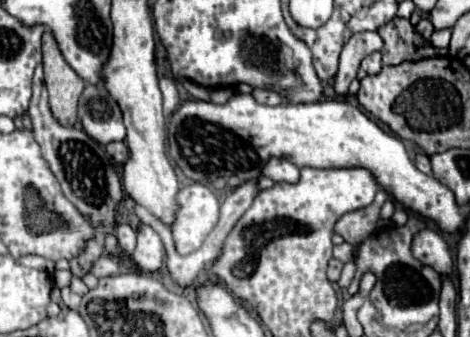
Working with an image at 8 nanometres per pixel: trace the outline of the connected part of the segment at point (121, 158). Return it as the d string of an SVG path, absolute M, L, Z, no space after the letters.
M112 141L106 145L106 151L110 153L110 157L116 161L116 163L124 163L128 159L128 147L124 141Z

